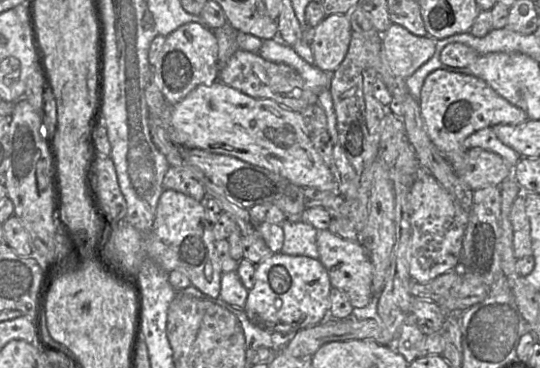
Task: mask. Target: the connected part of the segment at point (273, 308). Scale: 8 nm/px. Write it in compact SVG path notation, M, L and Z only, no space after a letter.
M278 252L256 265L254 286L243 309L255 326L293 336L329 318L331 290L329 274L319 259Z

